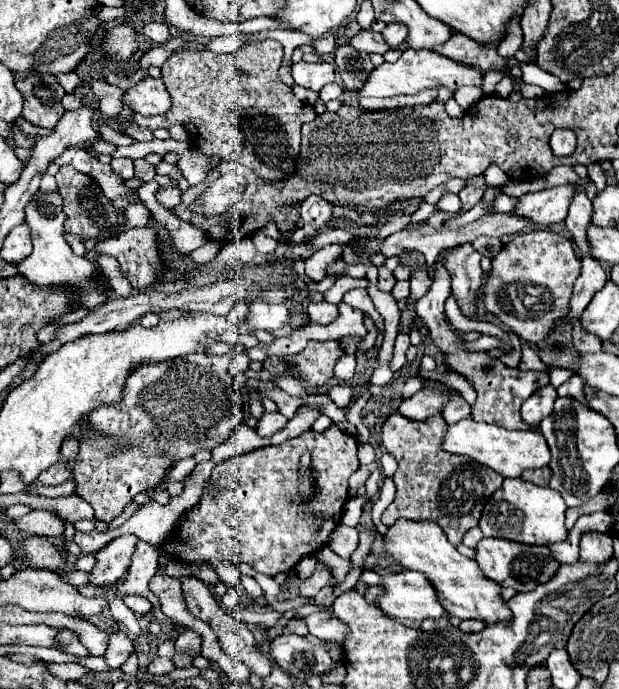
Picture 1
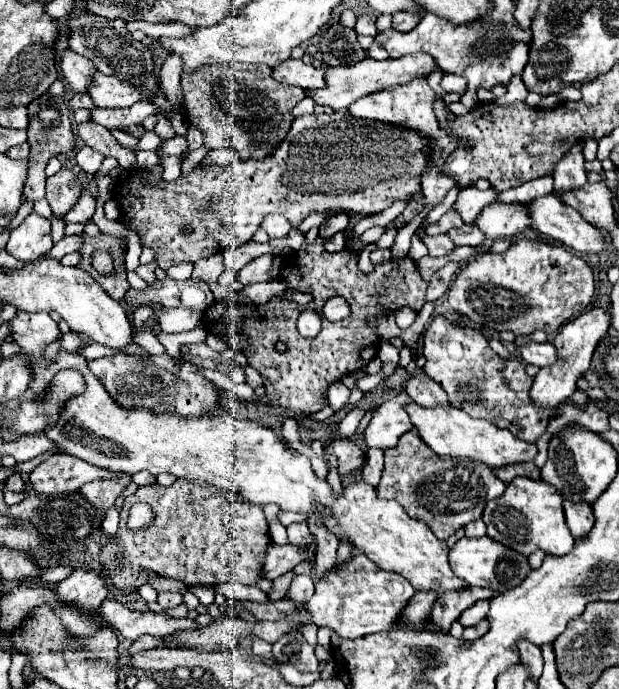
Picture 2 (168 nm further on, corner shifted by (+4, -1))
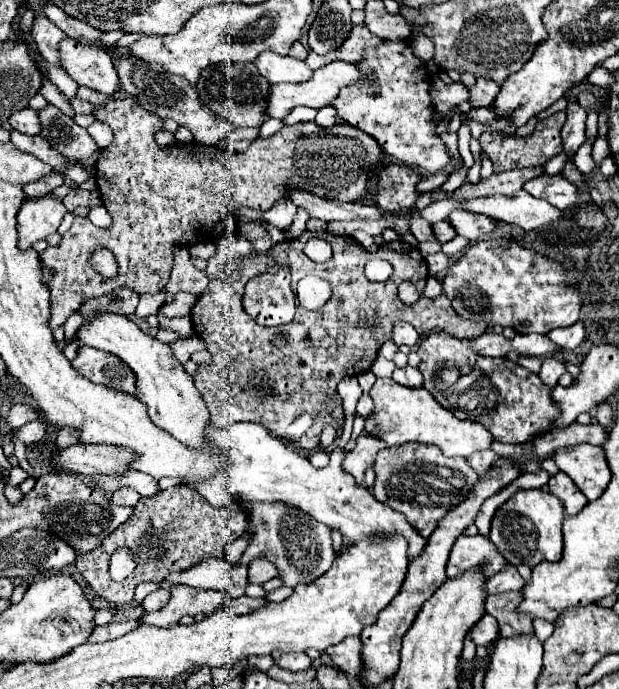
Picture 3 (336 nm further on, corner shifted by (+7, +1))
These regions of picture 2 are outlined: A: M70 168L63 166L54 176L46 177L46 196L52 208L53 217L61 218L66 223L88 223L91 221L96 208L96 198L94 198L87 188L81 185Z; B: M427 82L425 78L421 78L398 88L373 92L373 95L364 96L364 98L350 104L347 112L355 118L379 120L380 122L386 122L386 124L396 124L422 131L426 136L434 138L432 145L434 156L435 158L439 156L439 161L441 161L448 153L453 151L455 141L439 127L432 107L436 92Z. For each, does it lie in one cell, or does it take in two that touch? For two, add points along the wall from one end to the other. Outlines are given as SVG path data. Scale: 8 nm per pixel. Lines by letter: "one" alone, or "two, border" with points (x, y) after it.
A: two, border (83, 187), (80, 190), (77, 202), (63, 218)
B: one

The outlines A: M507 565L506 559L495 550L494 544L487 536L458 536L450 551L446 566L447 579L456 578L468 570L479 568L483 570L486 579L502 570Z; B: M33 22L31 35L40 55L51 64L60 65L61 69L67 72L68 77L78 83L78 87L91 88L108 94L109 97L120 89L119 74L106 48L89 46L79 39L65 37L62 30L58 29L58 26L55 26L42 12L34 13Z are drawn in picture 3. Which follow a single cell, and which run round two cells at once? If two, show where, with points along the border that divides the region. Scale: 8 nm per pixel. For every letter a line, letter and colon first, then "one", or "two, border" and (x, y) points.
A: one
B: two, border (64, 36), (57, 45), (59, 64)

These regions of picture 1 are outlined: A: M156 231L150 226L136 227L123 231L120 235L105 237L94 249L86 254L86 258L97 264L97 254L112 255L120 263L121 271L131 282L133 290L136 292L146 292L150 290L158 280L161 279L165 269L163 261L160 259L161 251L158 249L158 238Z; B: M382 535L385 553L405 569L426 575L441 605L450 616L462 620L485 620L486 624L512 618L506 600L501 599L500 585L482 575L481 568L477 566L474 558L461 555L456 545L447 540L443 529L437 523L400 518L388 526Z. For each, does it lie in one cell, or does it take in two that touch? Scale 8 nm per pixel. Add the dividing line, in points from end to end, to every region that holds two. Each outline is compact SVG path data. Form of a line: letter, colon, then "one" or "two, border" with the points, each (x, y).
A: one
B: one

